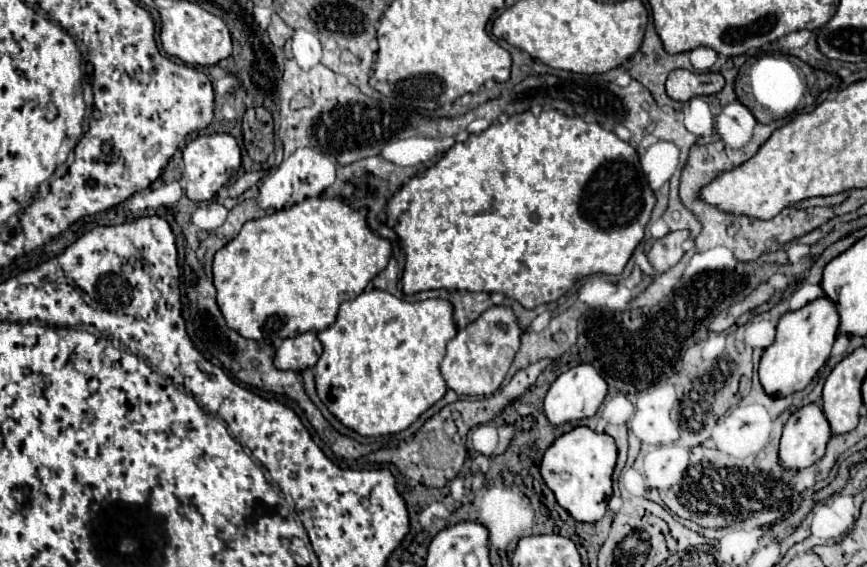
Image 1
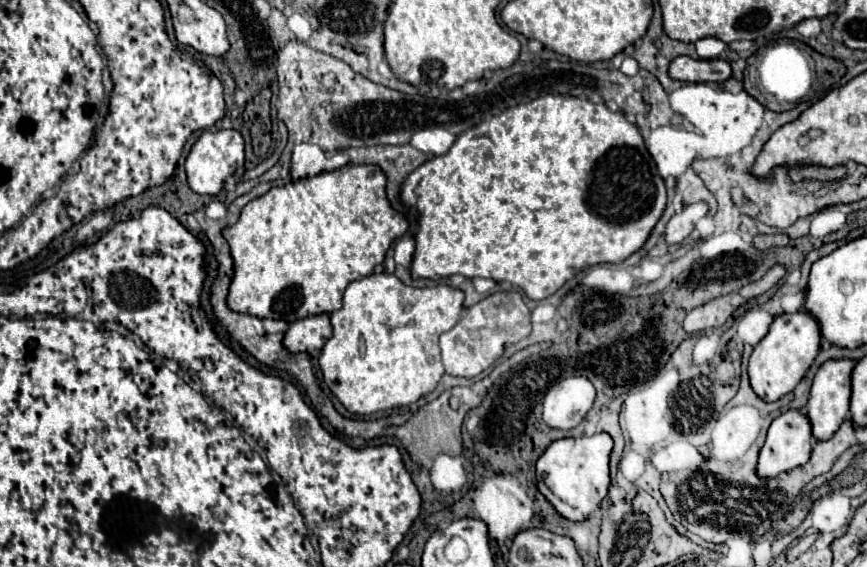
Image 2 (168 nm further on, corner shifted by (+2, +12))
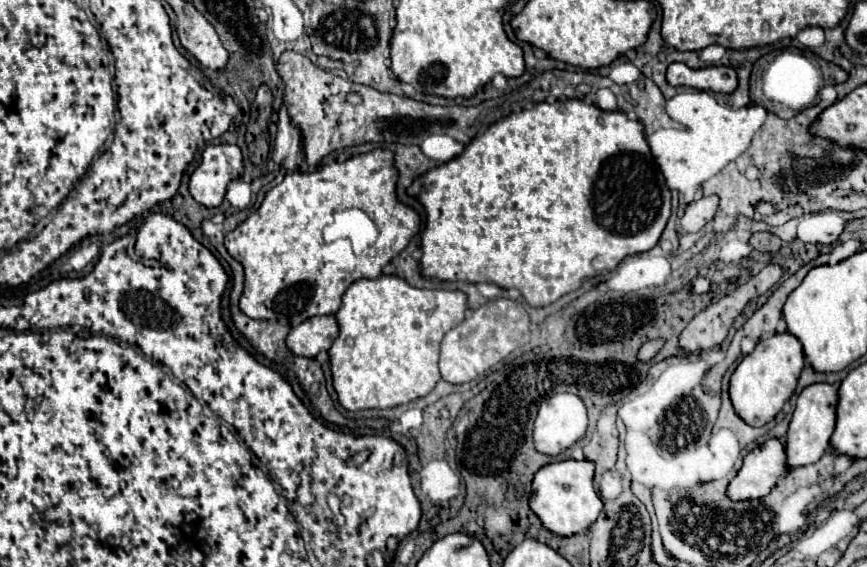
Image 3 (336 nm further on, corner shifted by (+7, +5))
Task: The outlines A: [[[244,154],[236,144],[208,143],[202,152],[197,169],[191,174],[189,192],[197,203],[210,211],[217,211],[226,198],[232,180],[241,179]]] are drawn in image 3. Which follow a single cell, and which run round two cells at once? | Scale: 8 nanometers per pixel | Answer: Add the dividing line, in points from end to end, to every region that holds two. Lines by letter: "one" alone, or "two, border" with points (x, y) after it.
A: one

